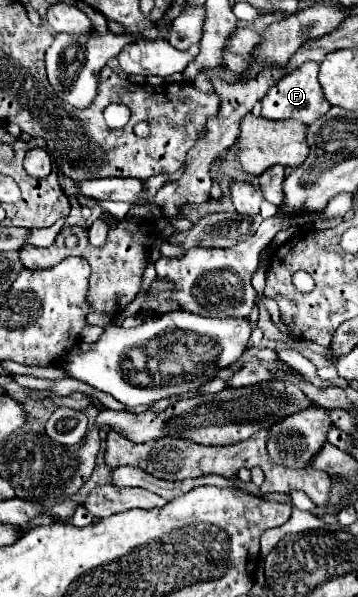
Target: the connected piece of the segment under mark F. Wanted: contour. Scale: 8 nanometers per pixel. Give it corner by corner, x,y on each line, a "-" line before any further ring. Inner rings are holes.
306,62
302,64
296,72
284,76
276,86
268,90
268,94
262,98
262,116
270,120
286,120
294,118
304,124
316,122
320,116
328,112
330,104
324,100
322,88
318,84
318,64
316,62

